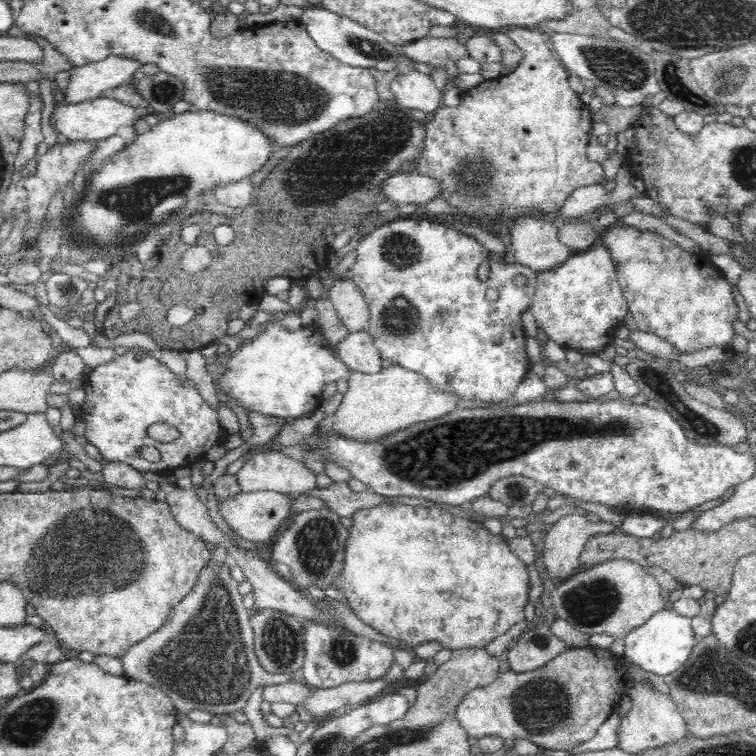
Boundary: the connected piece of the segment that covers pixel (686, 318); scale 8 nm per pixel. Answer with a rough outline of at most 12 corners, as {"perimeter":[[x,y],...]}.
{"perimeter":[[603,232],[637,328],[730,349],[731,284],[710,256]]}

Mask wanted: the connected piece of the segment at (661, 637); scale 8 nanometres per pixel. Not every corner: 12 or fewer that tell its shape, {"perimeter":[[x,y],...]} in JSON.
{"perimeter":[[653,614],[622,639],[626,658],[661,677],[697,643],[691,618]]}

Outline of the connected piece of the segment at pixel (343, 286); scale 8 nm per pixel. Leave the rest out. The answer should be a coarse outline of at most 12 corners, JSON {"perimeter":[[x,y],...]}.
{"perimeter":[[348,276],[326,296],[350,333],[365,330],[369,306]]}

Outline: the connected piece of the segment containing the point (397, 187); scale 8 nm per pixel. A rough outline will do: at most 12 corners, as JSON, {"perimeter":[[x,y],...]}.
{"perimeter":[[392,174],[381,192],[397,203],[424,204],[442,192],[438,179]]}

